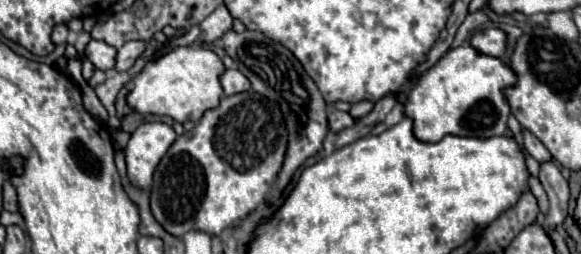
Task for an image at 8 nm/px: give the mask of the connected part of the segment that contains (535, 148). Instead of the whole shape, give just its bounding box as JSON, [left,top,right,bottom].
[524,131,552,163]

